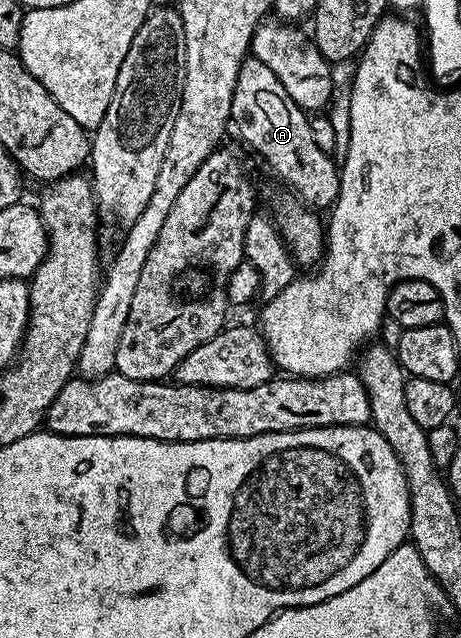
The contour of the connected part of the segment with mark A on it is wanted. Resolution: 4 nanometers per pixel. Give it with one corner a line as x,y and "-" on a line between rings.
254,57
245,58
238,69
230,123
304,206
331,208
340,192
337,160
318,149
309,116
294,101
294,97
286,93
286,85
278,81
278,76

